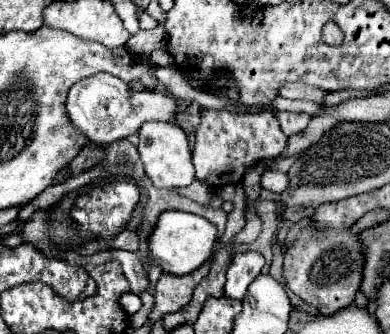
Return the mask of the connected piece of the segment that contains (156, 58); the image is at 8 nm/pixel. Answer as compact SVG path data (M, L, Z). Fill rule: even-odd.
M166 47L153 51L149 58L153 64L159 66L167 66L172 64L171 55L169 54L169 51Z

